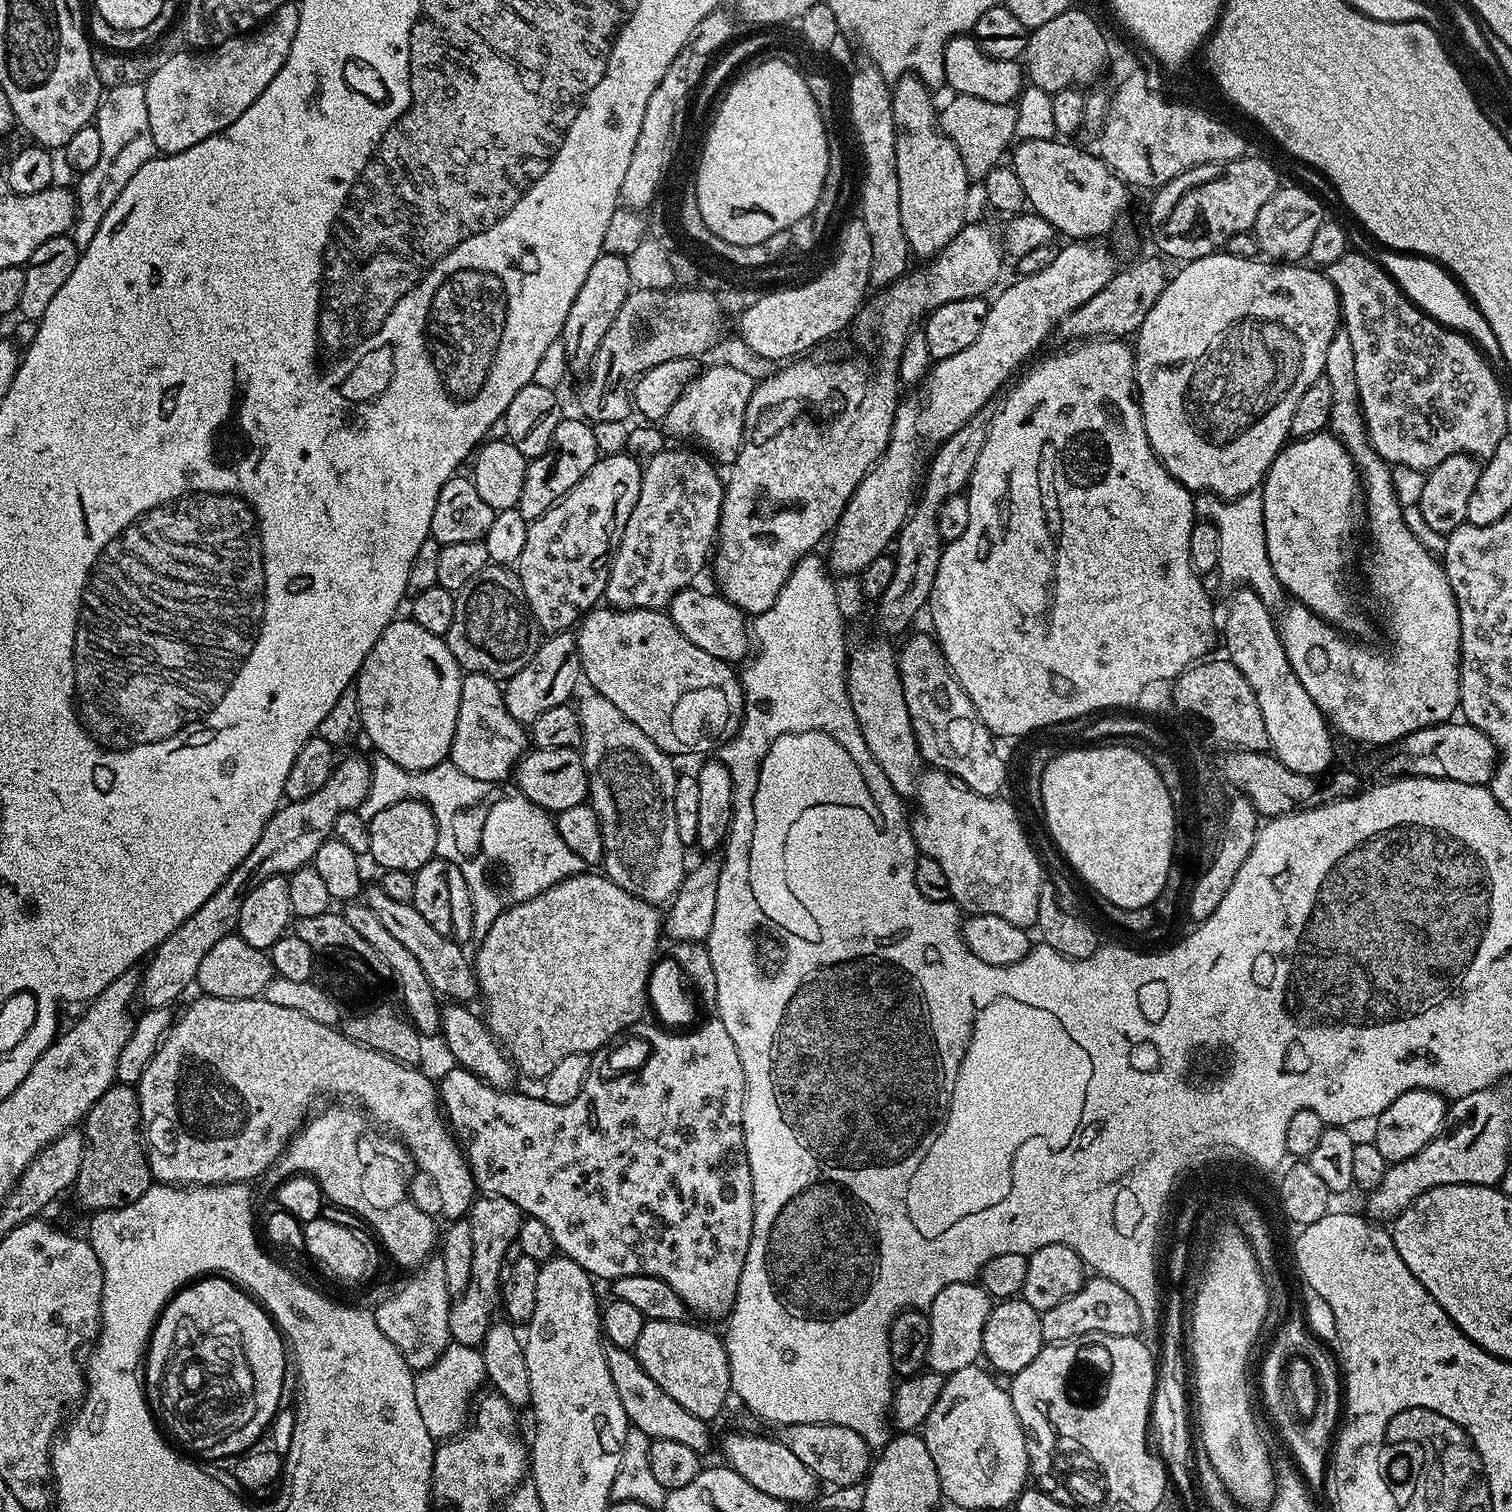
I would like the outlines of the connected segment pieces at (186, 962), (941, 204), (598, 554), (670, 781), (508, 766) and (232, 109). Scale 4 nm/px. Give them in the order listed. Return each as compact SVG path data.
M348 756L341 764L339 761L333 767L332 776L326 778L326 786L322 786L322 790L310 794L310 798L288 800L283 806L277 808L276 813L270 818L270 822L266 822L266 826L262 830L262 838L258 838L258 842L254 842L254 850L250 850L250 854L246 854L246 858L242 858L242 862L232 871L230 878L226 878L226 882L222 882L222 886L218 886L218 890L214 890L214 894L210 894L210 898L206 898L206 902L202 902L202 906L198 906L198 910L194 910L194 914L190 918L186 918L186 922L182 922L182 926L178 926L178 930L174 930L174 934L167 936L157 946L156 951L151 953L150 959L147 961L149 964L145 969L143 967L140 977L139 1003L142 1002L141 1005L144 1008L166 1008L175 1005L175 1000L188 987L191 989L195 985L198 966L201 964L202 958L216 943L222 942L222 938L236 932L236 923L240 917L240 903L244 901L244 896L250 894L250 890L254 890L254 886L258 886L258 882L266 882L266 878L288 876L300 868L311 865L318 854L318 846L322 846L322 842L332 836L332 827L338 814L355 812L359 809L370 790L371 777L372 765L367 759L364 761L360 756Z
M914 75L901 76L891 85L892 109L896 123L896 165L898 166L898 194L902 206L902 230L906 234L911 255L931 258L937 256L959 234L966 223L968 187L970 181L958 146L938 127L938 108L932 105L933 93Z
M631 454L601 455L594 466L590 466L586 478L578 482L578 486L571 488L557 504L550 506L546 514L529 523L526 544L522 547L518 561L518 575L528 608L545 633L569 631L573 626L579 625L587 612L601 603L612 554L618 546L626 521L630 518L630 510L634 510L634 502L638 502L641 471L641 461Z
M587 695L578 703L580 738L584 769L588 775L588 800L596 811L602 834L603 875L647 904L667 905L684 881L686 871L686 845L682 838L678 838L678 825L674 823L674 786L678 769L672 765L675 764L673 757L654 746L654 742L650 742L650 738L646 738L646 734L642 734L642 730L614 706L614 702L604 696Z
M481 672L467 673L462 682L458 726L454 730L450 763L458 766L462 774L470 774L470 778L498 784L515 773L516 764L526 751L524 740L526 744L525 725L510 718L501 685Z
M286 2L259 28L230 38L214 49L199 54L181 50L175 56L161 59L158 70L154 70L144 85L150 132L157 153L190 150L190 146L226 130L234 118L250 110L258 94L274 82L274 74L282 70L286 54L294 46L294 34L298 34L299 17L299 3Z

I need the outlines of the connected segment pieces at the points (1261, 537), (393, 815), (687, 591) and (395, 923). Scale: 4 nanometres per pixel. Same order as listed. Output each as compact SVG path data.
M1259 491L1247 492L1235 498L1221 502L1209 499L1208 512L1218 530L1218 558L1220 566L1218 577L1224 584L1231 586L1247 586L1253 588L1269 606L1276 606L1282 597L1282 589L1274 570L1270 566L1270 558L1266 554L1266 526L1262 514L1262 498Z
M403 800L394 802L385 808L377 808L368 821L370 834L370 850L368 856L384 870L402 870L413 874L426 862L436 856L438 830L432 807L421 800Z
M696 587L683 588L678 594L674 594L674 598L668 604L666 611L674 626L678 626L682 638L694 642L698 650L706 650L706 654L714 654L714 658L719 660L743 661L750 652L750 624L749 621L748 624L744 621L747 620L745 613L715 591L703 592Z
M378 886L365 887L362 900L370 910L374 910L374 914L378 914L378 918L382 918L382 926L386 926L386 931L393 938L398 938L398 942L402 942L402 946L406 946L406 950L410 950L414 958L418 958L426 978L430 978L441 997L452 1002L472 1002L468 1000L477 999L478 987L473 961L469 957L468 960L464 957L464 952L460 949L463 947L457 941L448 940L442 934L438 934L438 930L434 930L434 926L430 926L430 922L426 922L422 914L418 914L414 905L394 902L394 898L387 897L386 892Z

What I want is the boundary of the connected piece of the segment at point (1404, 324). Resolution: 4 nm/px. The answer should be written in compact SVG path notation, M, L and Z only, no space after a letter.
M1349 250L1338 258L1338 262L1330 262L1326 270L1328 281L1335 286L1340 296L1340 310L1342 313L1342 328L1350 334L1350 342L1354 345L1354 378L1358 384L1358 398L1360 399L1360 413L1364 416L1364 425L1368 431L1368 441L1374 446L1374 450L1390 466L1401 468L1413 468L1422 473L1427 473L1434 466L1446 462L1459 452L1467 452L1469 456L1487 458L1498 450L1498 442L1510 431L1508 424L1508 404L1504 401L1504 392L1496 381L1493 365L1486 359L1481 349L1477 347L1462 332L1453 331L1447 326L1428 316L1418 305L1409 300L1406 293L1392 280L1391 274L1381 267L1379 259L1371 258L1364 252Z

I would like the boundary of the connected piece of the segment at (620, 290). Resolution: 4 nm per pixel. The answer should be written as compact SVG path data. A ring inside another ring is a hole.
M604 252L594 266L590 266L590 274L586 274L586 282L582 282L582 290L578 290L574 302L570 302L570 312L566 314L566 322L560 331L559 341L565 346L569 373L584 374L591 369L594 354L602 338L606 338L606 330L610 330L610 322L614 322L618 310L622 310L622 302L626 302L633 288L625 257Z

